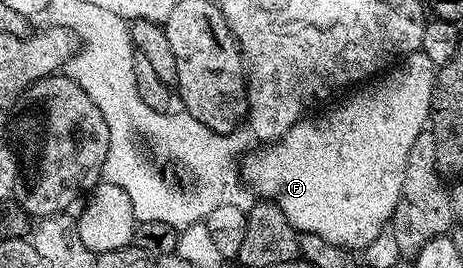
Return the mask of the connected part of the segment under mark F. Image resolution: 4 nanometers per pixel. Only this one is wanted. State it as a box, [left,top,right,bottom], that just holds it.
[241,52,437,252]

